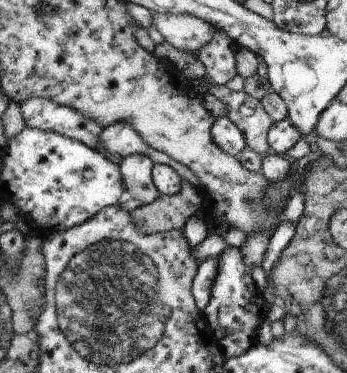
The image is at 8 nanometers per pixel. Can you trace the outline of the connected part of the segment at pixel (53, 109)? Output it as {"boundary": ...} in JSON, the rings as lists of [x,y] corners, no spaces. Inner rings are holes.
{"boundary":[[[29,97],[21,102],[20,113],[27,127],[51,131],[75,139],[89,148],[97,150],[116,165],[121,160],[121,157],[110,155],[100,148],[98,134],[103,127],[75,112],[75,109],[62,107],[49,99]]]}

